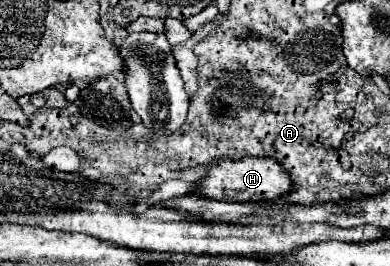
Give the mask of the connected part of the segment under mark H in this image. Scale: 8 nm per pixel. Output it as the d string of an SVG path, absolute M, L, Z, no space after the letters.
M245 157L241 161L231 161L231 159L221 159L209 167L207 177L195 187L195 193L207 197L207 199L217 199L217 201L267 201L275 197L289 195L293 191L291 187L291 177L285 173L285 169L269 159L269 157Z

